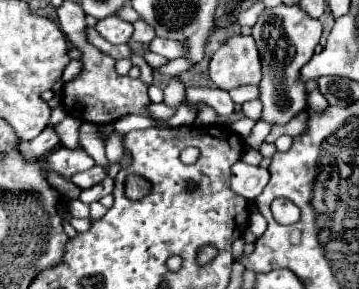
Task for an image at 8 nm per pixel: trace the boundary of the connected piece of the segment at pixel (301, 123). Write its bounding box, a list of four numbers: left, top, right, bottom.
[266,111,308,143]

